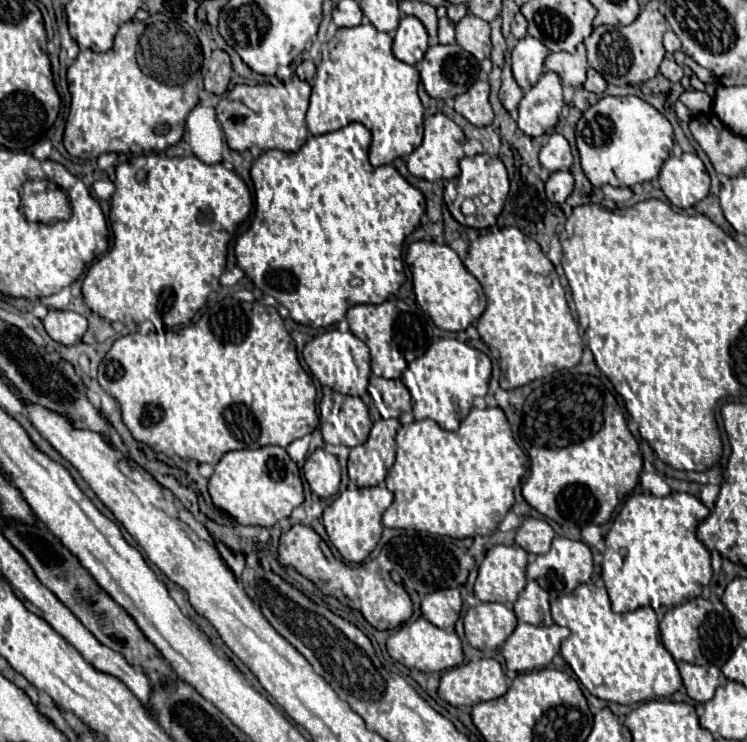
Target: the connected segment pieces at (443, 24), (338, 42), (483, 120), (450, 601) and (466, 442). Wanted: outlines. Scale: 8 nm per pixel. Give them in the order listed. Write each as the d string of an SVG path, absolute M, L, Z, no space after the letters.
M447 16L439 18L439 42L455 44L455 24Z
M371 22L359 24L355 28L339 28L337 34L327 44L323 44L321 64L317 66L311 104L305 117L307 128L312 135L335 132L337 128L343 128L351 122L361 122L373 134L369 148L371 166L391 164L395 158L413 152L423 140L424 107L417 94L419 72L415 70L415 66L397 60L391 52L391 44L393 38L385 32L377 32Z
M477 80L473 88L455 98L455 112L465 116L475 126L487 126L493 120L493 110L489 104L489 84L487 80Z
M443 588L427 594L421 602L423 616L437 628L451 630L461 612L461 596L457 588Z
M473 408L457 432L447 432L433 420L415 420L397 430L397 460L385 478L395 500L383 514L383 526L451 538L493 534L513 506L513 490L521 482L525 470L527 454L513 440L509 422L501 408Z

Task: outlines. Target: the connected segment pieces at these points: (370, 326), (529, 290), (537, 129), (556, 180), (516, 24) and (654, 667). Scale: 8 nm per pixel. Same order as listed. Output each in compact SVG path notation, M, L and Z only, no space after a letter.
M387 300L383 304L357 304L347 312L349 330L367 344L371 352L371 372L383 378L401 378L407 362L423 356L431 344L433 324L423 310L403 300Z
M509 226L471 242L465 268L479 280L487 296L487 308L477 322L479 336L499 350L501 388L521 388L555 370L573 368L583 354L579 326L567 306L559 276L539 244L519 228Z
M545 72L519 102L517 124L527 136L543 136L555 128L563 108L561 78L555 72Z
M565 170L565 172L553 172L549 176L549 180L545 182L545 194L555 204L565 202L567 196L571 194L571 190L573 190L573 176L571 176L569 170Z
M517 12L513 22L511 22L511 34L515 38L523 38L527 34L527 20L525 20L525 16L521 12Z
M581 584L573 594L553 600L551 614L555 624L571 630L571 636L561 642L561 656L597 698L629 706L671 696L681 688L677 664L661 642L659 622L651 606L615 614L605 588Z

